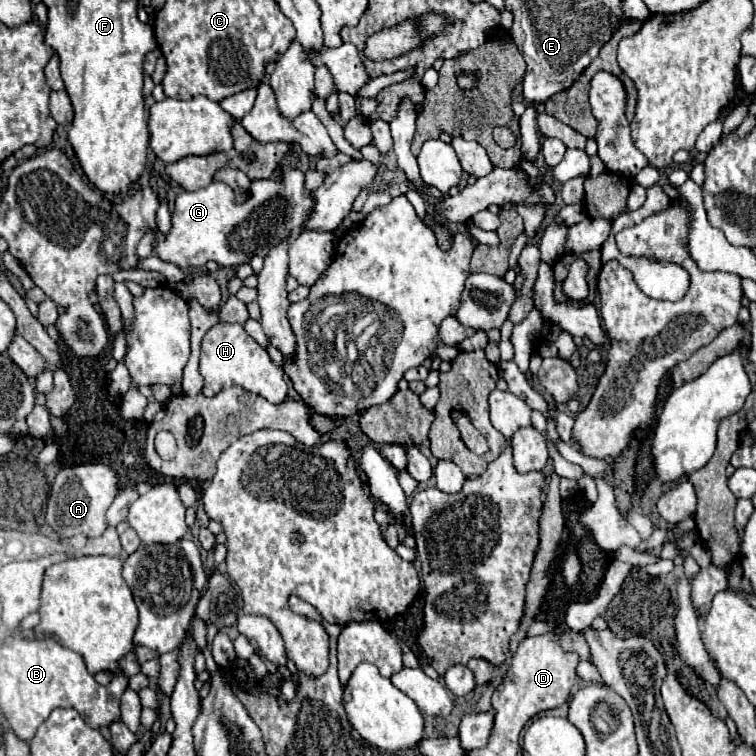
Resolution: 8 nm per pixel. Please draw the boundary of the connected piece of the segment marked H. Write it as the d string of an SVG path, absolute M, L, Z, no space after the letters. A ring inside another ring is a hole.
M219 322L215 324L201 342L201 362L199 372L205 380L203 396L215 396L217 392L231 388L231 386L243 386L245 390L263 396L265 400L279 404L287 398L287 384L283 378L283 370L269 358L267 350L259 346L243 328L243 324L237 322Z

